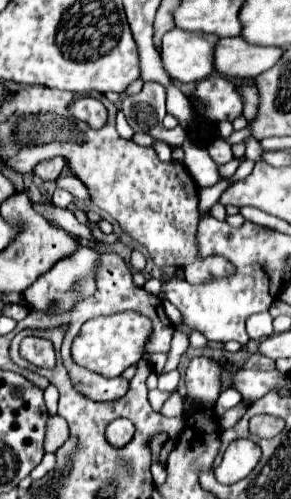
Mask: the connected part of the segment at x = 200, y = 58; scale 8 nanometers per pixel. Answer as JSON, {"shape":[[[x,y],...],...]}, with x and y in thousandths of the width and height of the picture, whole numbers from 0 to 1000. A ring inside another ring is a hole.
{"shape":[[[615,56],[581,60],[553,80],[560,140],[608,164],[684,164],[732,144],[725,100],[746,84],[725,68],[670,68]]]}

